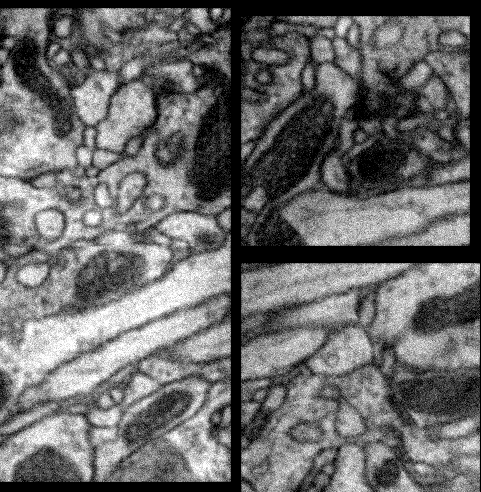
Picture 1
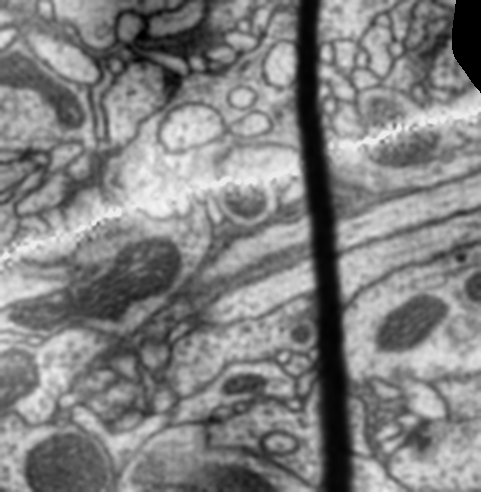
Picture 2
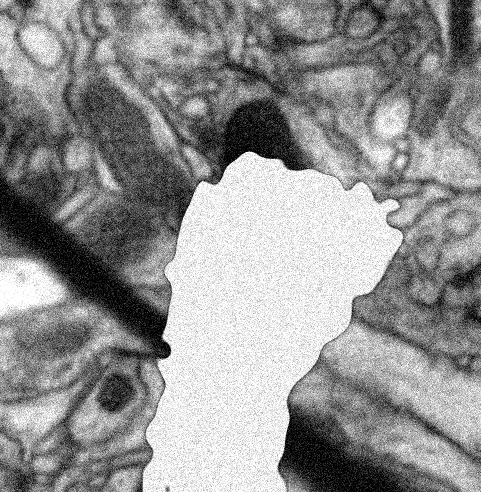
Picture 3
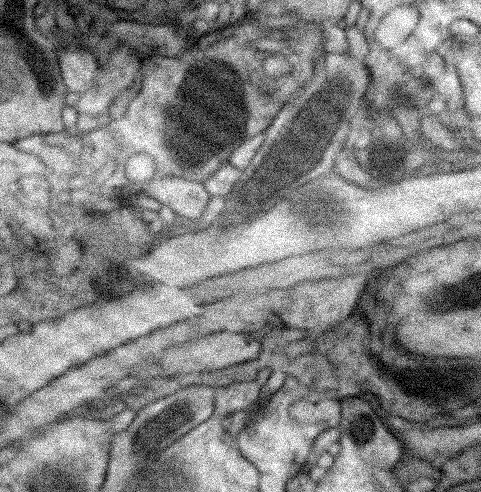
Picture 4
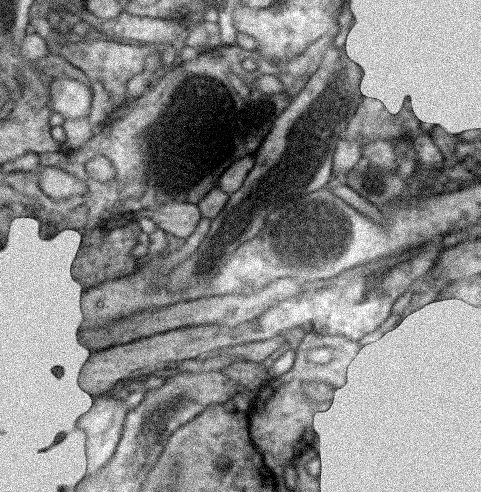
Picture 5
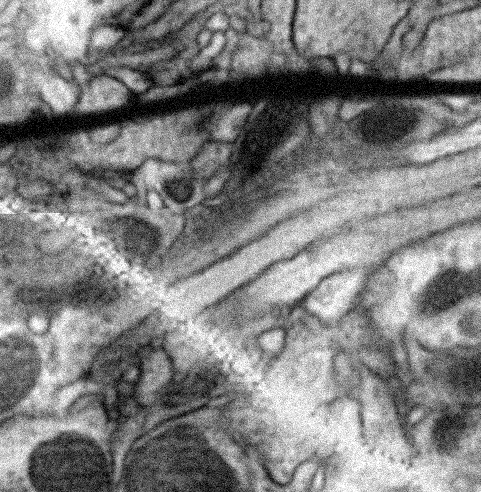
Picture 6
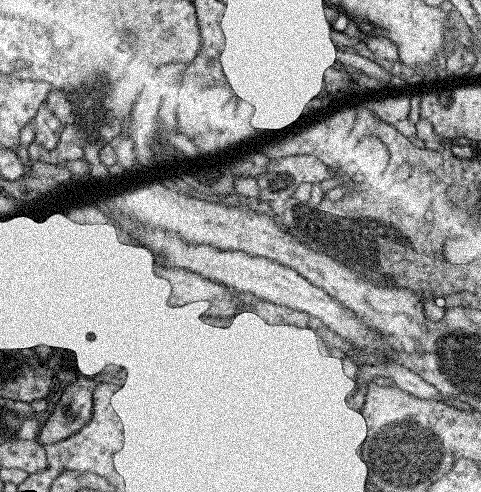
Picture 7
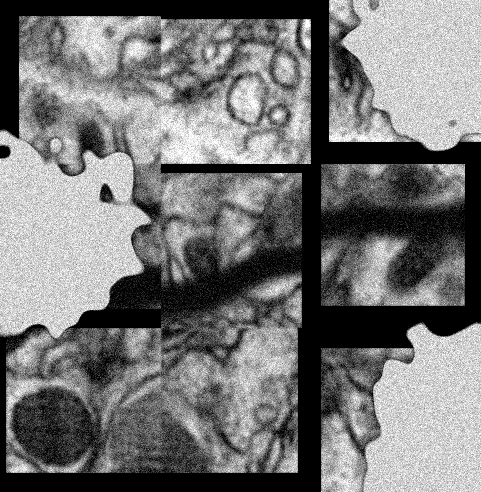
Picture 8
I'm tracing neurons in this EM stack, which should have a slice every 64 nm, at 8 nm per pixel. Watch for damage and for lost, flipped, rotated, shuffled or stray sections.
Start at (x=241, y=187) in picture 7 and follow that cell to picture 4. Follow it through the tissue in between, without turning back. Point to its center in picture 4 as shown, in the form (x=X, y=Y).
(x=215, y=208)

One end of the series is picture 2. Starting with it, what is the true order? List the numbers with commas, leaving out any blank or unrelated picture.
2, 8, 6, 7, 1, 4, 3, 5

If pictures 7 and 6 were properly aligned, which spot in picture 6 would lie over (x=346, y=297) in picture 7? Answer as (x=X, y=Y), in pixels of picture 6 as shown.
(x=124, y=318)

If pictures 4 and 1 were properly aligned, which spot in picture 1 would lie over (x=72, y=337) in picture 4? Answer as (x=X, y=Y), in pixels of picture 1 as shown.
(x=62, y=332)

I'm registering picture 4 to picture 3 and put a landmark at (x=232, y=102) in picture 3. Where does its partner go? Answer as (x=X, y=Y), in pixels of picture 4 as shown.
(x=239, y=59)

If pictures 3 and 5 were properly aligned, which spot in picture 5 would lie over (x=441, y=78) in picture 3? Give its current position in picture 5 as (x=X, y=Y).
(x=24, y=60)

